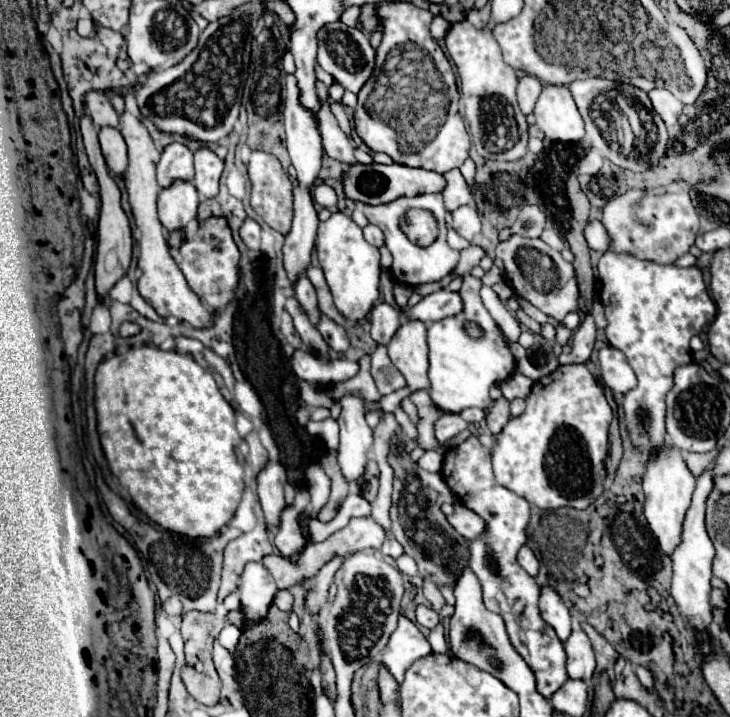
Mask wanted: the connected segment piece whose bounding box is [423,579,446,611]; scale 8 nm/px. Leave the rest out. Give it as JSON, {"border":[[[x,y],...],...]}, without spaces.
{"border":[[[428,579],[424,581],[423,594],[428,601],[432,601],[432,605],[436,607],[437,611],[440,611],[446,604],[439,587]]]}

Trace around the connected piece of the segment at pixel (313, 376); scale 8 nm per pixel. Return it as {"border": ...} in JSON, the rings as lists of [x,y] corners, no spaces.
{"border":[[[304,349],[294,351],[290,365],[292,365],[292,371],[296,373],[298,379],[304,379],[316,387],[324,387],[326,383],[352,379],[360,371],[358,363],[354,363],[354,361],[332,359],[328,363],[324,363],[316,355],[312,355],[310,351],[304,351]]]}

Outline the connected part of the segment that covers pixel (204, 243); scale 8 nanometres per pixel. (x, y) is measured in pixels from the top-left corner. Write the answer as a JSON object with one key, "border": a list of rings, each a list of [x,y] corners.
{"border":[[[208,217],[204,219],[194,235],[186,235],[178,249],[178,267],[186,277],[188,287],[204,299],[210,311],[222,311],[234,299],[240,281],[240,251],[232,237],[232,229],[226,217]]]}

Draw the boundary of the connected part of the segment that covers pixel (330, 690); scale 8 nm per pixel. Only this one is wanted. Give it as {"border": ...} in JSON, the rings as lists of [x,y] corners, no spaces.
{"border":[[[322,655],[322,665],[320,665],[320,671],[322,671],[322,685],[324,685],[324,691],[326,695],[334,701],[334,669],[328,661],[326,655]]]}

